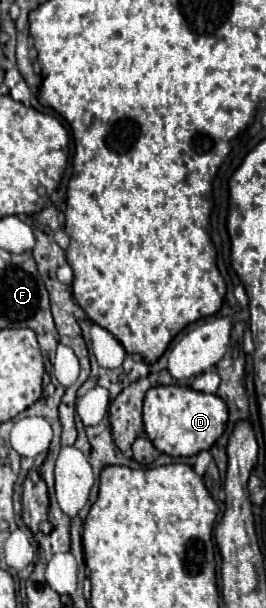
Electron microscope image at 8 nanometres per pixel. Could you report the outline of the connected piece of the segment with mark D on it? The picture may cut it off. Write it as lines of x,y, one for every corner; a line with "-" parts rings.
160,385
146,393
142,419
148,439
160,453
170,457
192,457
200,451
208,451
222,437
228,421
228,407
218,395
200,393
180,385

